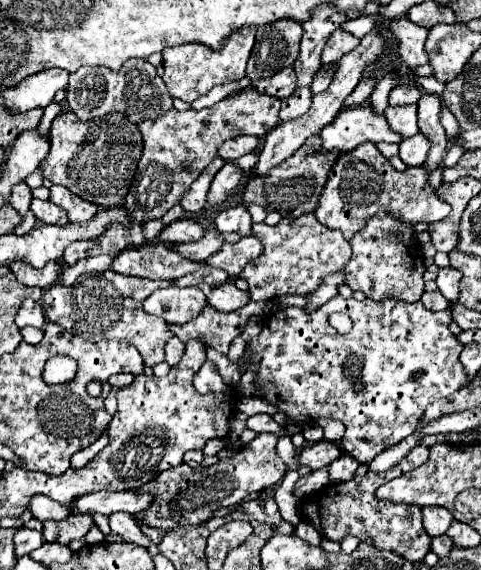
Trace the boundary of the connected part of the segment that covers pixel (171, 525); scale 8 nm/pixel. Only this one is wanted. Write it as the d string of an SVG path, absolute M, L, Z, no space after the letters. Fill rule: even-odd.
M259 433L249 445L239 449L233 457L221 459L217 465L191 469L187 463L181 463L175 469L163 471L155 479L135 489L135 493L153 495L151 505L141 513L137 513L135 519L143 525L149 525L161 531L171 531L181 525L201 525L209 521L217 509L235 507L249 493L267 489L285 477L287 465L277 455L275 445L277 445L277 435Z

